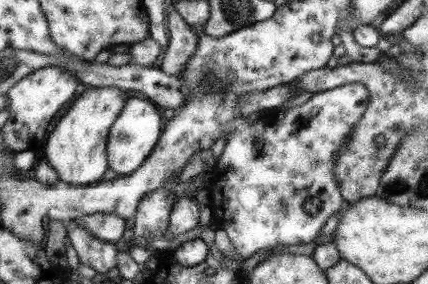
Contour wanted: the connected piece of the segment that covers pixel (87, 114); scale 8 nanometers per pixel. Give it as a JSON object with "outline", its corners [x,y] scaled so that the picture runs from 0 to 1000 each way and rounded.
{"outline":[[[213,310],[180,345],[171,377],[145,408],[114,468],[100,556],[126,592],[145,641],[185,648],[231,644],[252,592],[252,479],[264,437],[280,412],[306,331],[273,310]]]}

